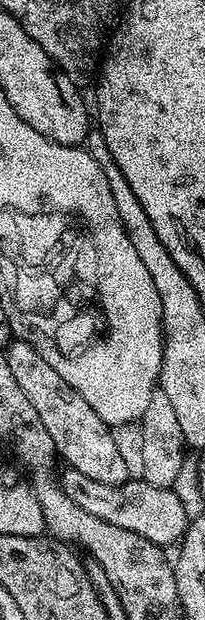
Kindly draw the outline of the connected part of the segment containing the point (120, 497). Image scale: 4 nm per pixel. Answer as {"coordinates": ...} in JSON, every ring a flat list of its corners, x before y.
{"coordinates":[[70,469,64,472,61,478,63,492,78,507,85,509,85,513,93,513,101,517,101,521,109,521,109,525,129,529,129,533,137,533,137,537,145,537,145,541,153,541,153,545,164,549,170,548,170,543,178,544,187,531,189,520,172,488,149,485,141,477,128,478,126,483,114,487,93,481,91,477]]}

